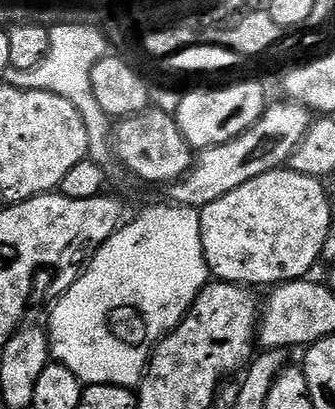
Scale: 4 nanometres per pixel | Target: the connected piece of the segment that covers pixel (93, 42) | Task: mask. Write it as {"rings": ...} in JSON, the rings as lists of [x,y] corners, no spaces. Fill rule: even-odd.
{"rings":[[[74,23],[53,25],[49,29],[50,48],[42,60],[34,68],[23,71],[19,75],[19,85],[25,90],[41,90],[54,96],[62,96],[62,100],[70,100],[74,108],[78,108],[78,116],[82,116],[82,124],[86,124],[88,137],[88,153],[91,161],[101,164],[110,158],[110,139],[114,129],[113,119],[94,100],[92,72],[94,64],[98,64],[109,53],[108,42],[104,39],[103,29],[95,26],[76,26]]]}

